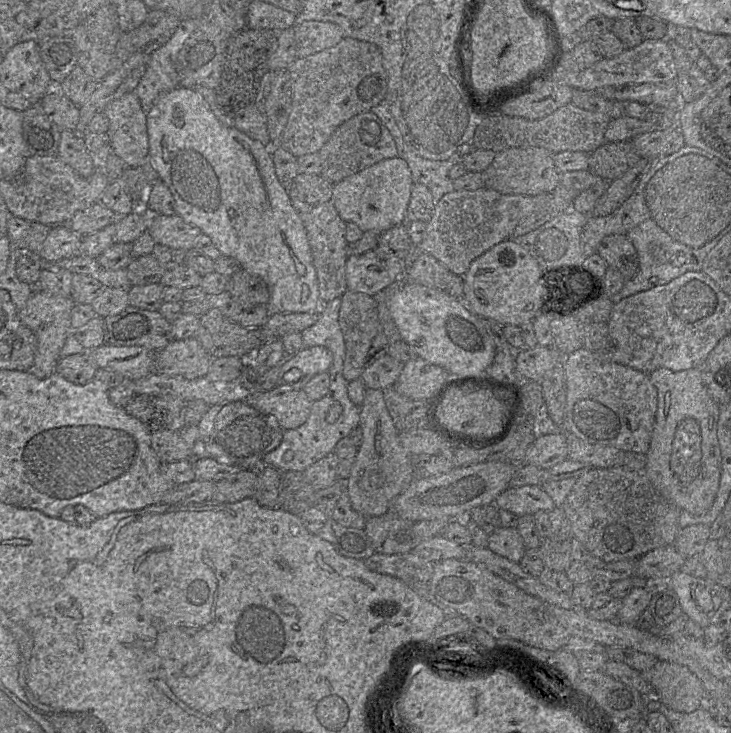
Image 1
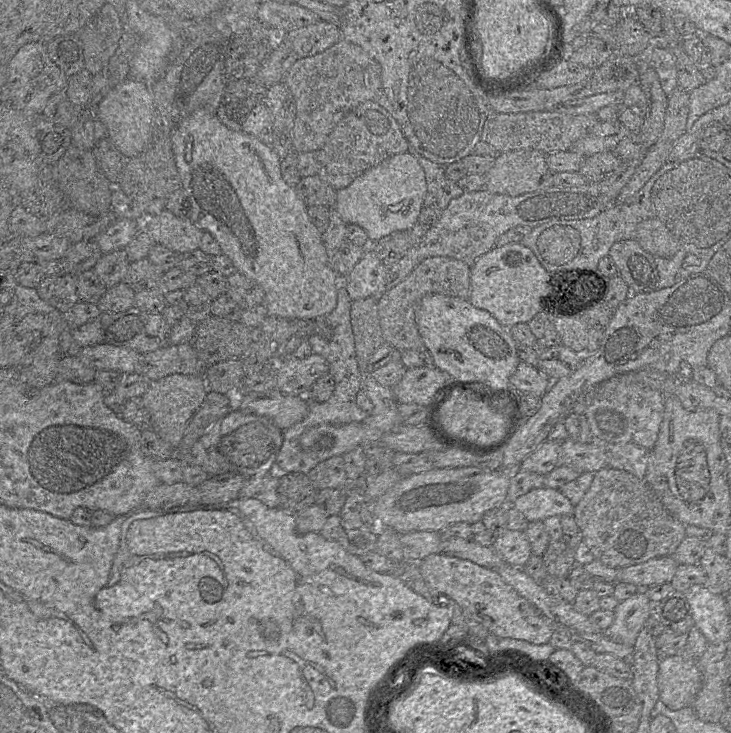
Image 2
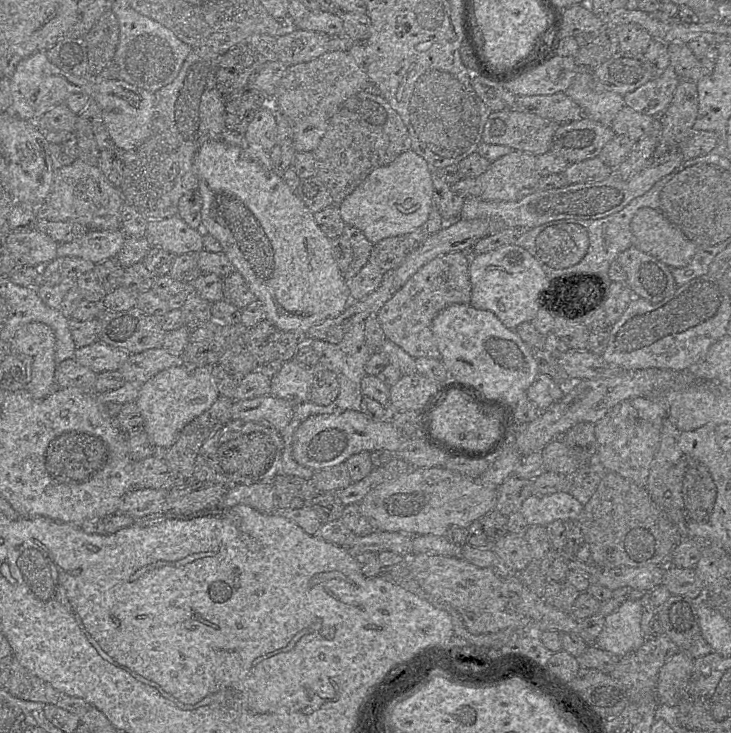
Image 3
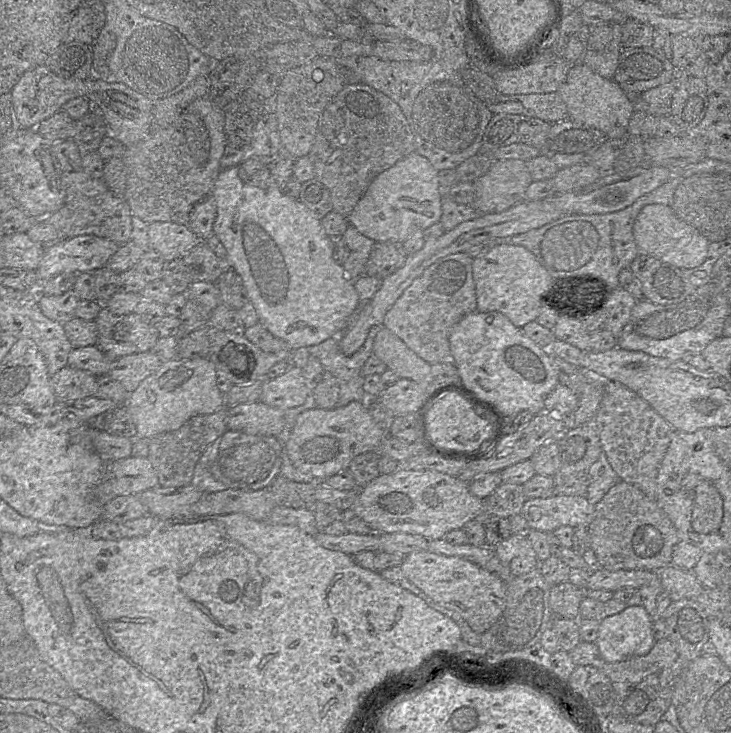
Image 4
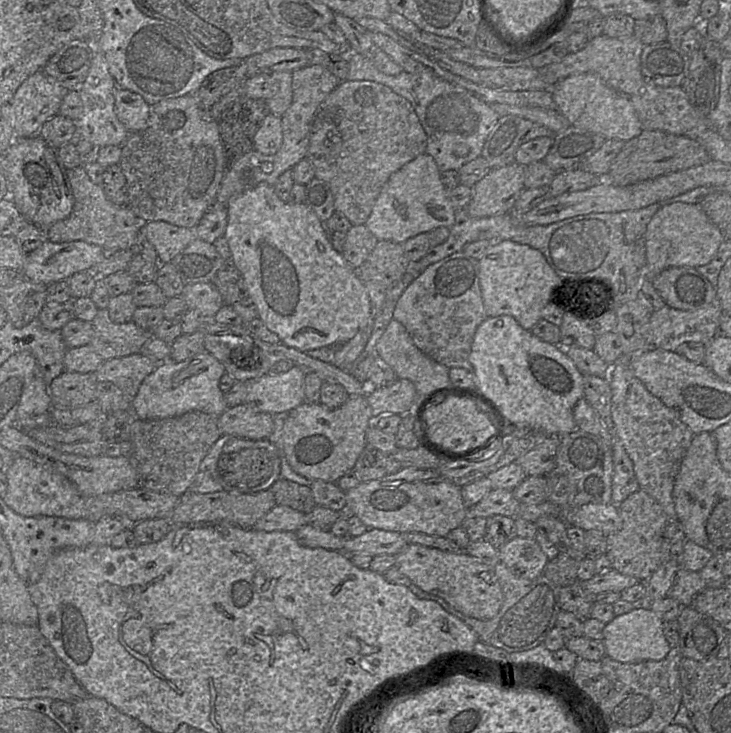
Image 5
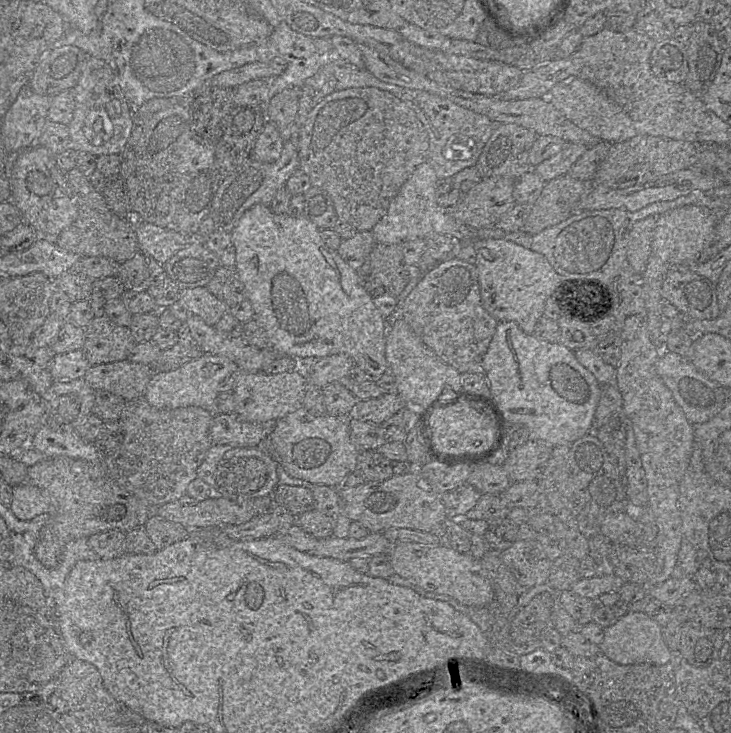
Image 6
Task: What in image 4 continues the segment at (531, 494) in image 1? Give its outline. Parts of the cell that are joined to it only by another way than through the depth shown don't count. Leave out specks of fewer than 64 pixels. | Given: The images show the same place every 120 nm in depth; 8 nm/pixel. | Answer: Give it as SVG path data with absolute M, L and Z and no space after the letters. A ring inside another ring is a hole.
M554 494L549 498L527 499L521 515L532 530L550 533L561 526L587 527L594 512L595 505L586 497Z

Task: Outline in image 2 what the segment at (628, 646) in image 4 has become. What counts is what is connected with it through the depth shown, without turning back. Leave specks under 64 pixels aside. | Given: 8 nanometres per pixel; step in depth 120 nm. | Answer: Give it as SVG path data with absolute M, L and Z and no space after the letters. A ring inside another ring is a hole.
M636 592L617 605L614 610L614 621L605 633L616 643L634 646L651 614L652 602L647 594Z

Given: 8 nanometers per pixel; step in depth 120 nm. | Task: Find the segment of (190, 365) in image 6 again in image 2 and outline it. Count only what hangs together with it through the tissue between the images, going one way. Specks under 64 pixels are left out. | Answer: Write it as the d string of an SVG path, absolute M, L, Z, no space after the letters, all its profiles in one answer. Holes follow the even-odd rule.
M174 374L151 381L147 392L141 397L144 406L151 415L151 429L154 430L163 441L177 449L189 421L204 402L208 392L209 389L203 376Z

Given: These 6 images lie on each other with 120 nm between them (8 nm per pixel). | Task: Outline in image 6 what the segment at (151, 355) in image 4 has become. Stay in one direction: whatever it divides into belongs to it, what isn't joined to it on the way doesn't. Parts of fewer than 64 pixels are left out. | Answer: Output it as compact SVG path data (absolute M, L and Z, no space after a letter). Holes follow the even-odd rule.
M128 359L92 365L83 377L95 390L106 390L130 401L144 395L153 375L151 365Z

